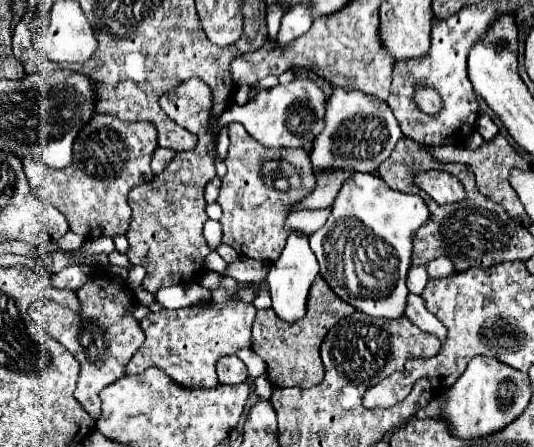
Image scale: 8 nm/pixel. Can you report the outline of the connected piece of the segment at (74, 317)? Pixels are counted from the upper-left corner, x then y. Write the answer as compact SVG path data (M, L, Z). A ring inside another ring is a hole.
M109 273L93 275L93 279L77 291L77 297L83 307L81 313L73 313L67 307L45 299L43 303L33 303L29 307L29 315L79 361L81 371L75 399L83 405L89 417L97 421L101 413L99 391L125 375L125 365L143 345L145 333L139 329L139 323L133 317L125 317L125 311L135 305L133 291L127 285L119 285Z

